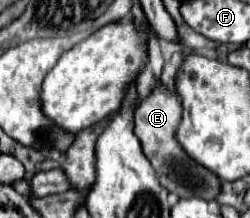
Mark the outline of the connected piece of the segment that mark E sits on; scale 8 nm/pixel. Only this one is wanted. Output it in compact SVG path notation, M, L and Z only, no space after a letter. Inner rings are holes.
M156 88L146 100L140 102L140 106L134 112L134 134L138 136L142 144L144 156L150 160L158 182L178 198L202 198L206 202L216 200L222 184L220 178L214 172L206 172L204 166L200 166L196 160L190 160L186 156L184 148L176 140L176 130L182 120L182 106L176 94L170 94L164 88Z

